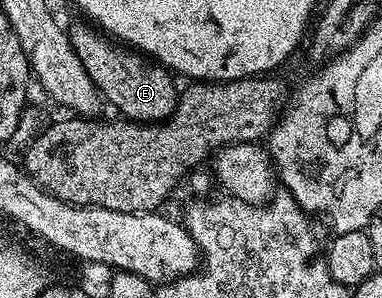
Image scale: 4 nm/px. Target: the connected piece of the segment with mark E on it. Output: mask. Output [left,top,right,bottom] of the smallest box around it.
[68,23,179,124]

